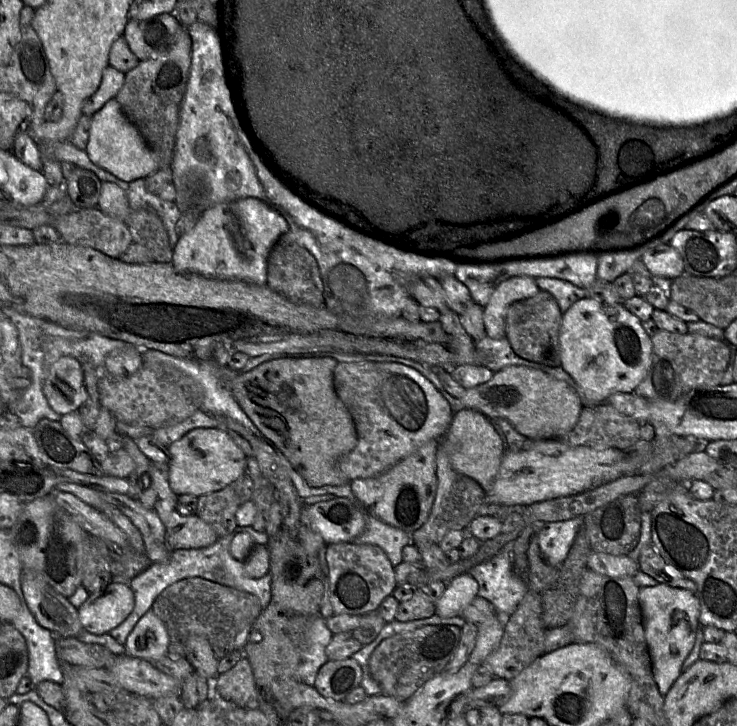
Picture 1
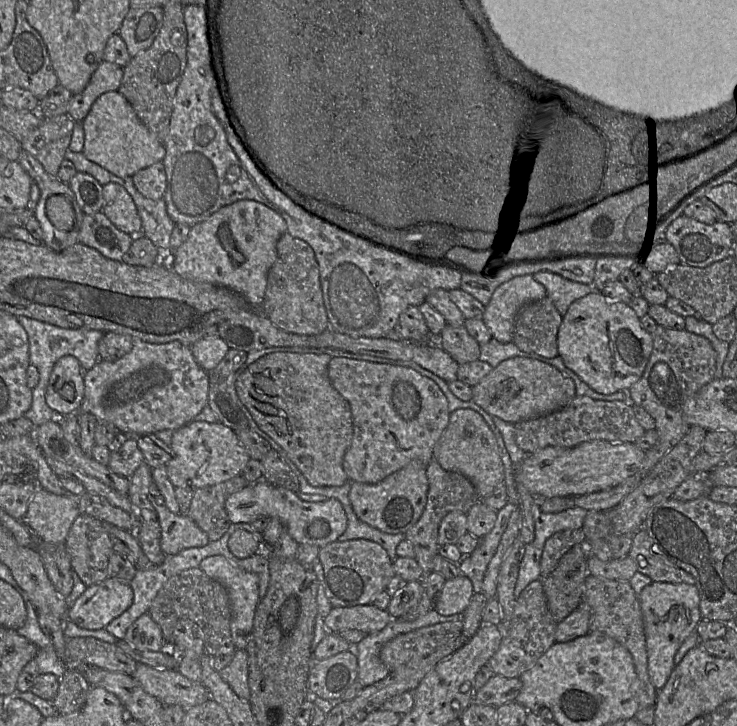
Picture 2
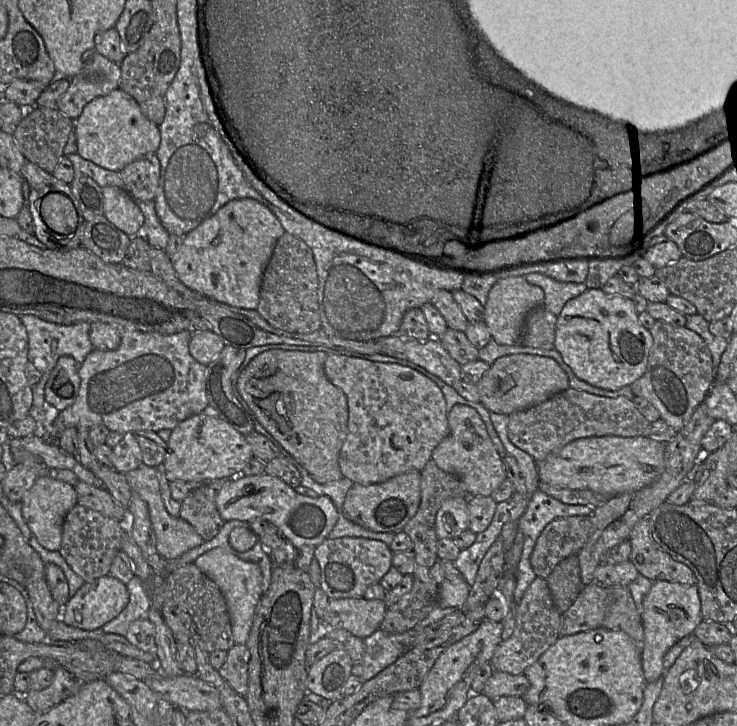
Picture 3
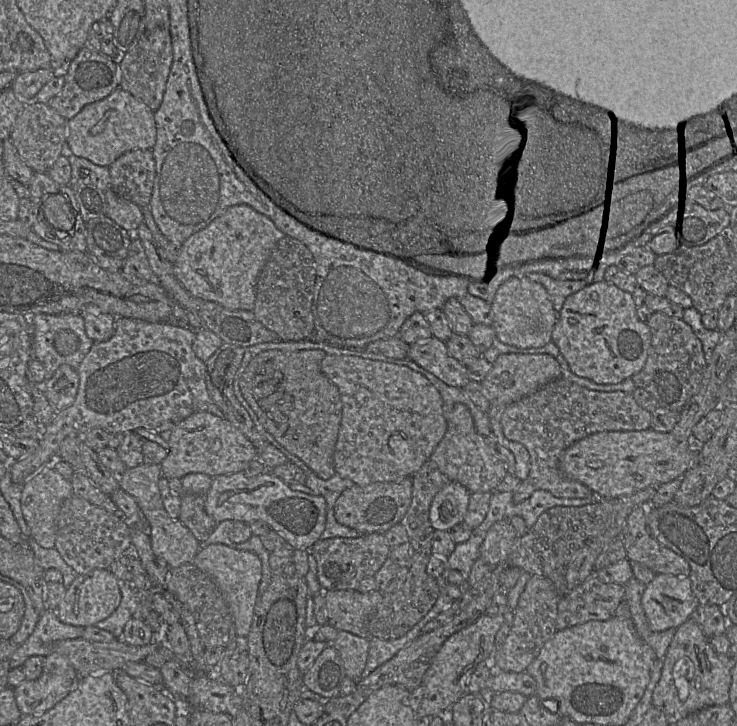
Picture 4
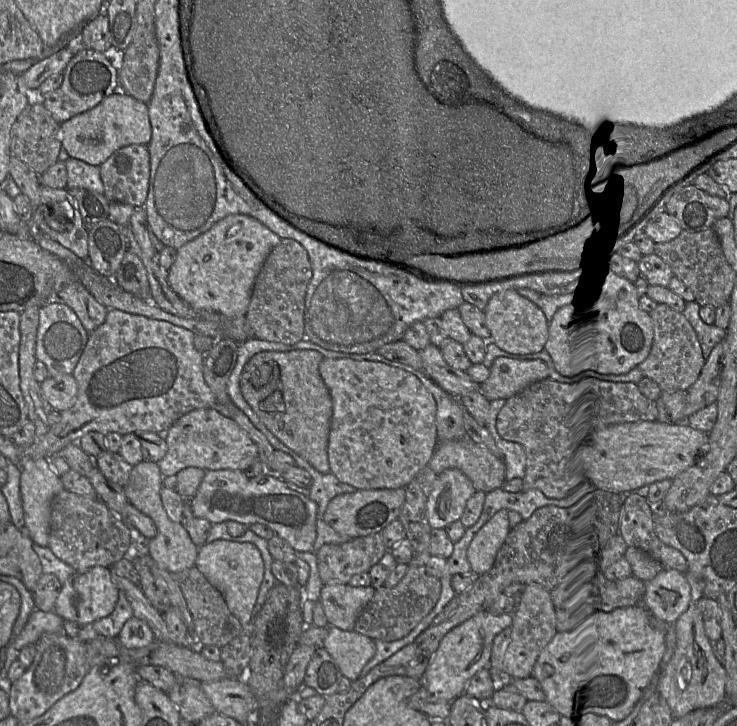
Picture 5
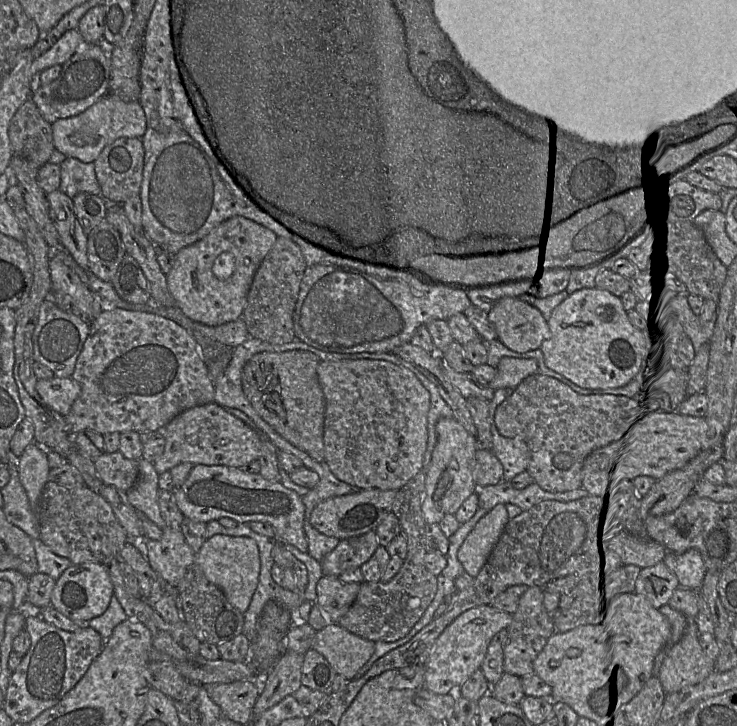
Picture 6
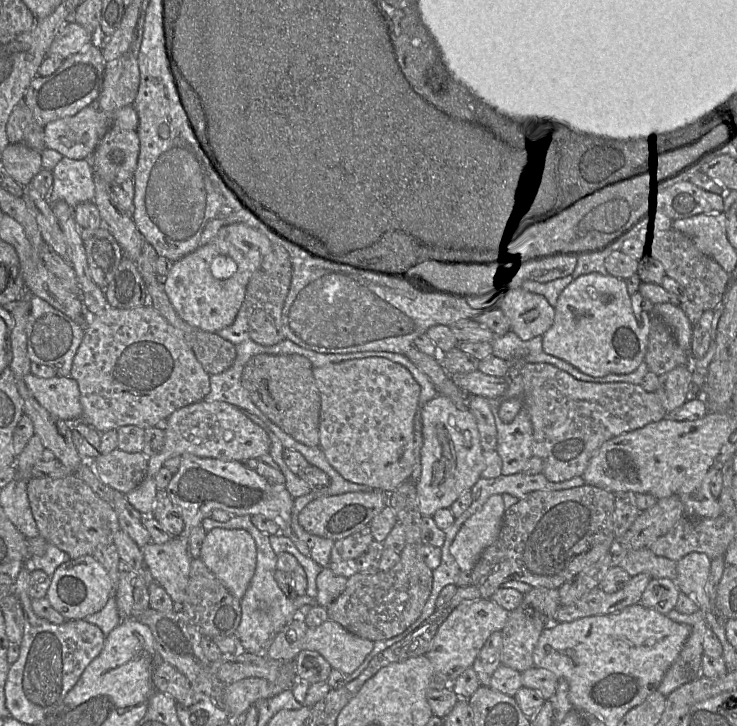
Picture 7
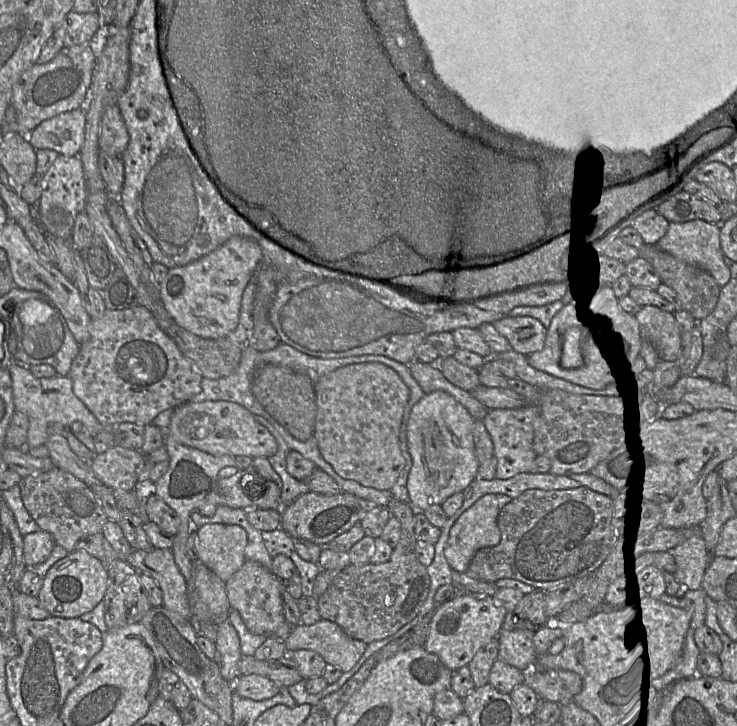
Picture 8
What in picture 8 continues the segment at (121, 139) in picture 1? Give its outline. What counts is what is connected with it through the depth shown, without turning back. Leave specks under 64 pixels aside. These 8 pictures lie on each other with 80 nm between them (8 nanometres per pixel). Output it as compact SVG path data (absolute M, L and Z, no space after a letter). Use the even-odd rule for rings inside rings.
M76 109L42 121L28 135L34 149L49 149L59 155L79 156L85 139L86 112Z

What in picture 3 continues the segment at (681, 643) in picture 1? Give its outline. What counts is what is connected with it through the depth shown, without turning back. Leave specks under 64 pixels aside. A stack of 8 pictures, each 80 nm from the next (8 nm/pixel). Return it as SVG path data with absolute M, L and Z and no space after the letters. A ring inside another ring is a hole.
M664 580L653 582L643 599L641 619L644 629L641 663L645 681L649 684L664 676L663 660L668 650L684 637L692 635L703 621L697 586Z

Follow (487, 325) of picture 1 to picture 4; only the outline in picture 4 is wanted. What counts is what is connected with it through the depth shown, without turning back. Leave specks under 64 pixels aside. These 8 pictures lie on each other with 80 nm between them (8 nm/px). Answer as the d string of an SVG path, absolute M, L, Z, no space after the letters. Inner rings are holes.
M514 275L506 280L488 305L493 338L518 348L541 347L549 343L558 314L553 311L544 287L525 276Z

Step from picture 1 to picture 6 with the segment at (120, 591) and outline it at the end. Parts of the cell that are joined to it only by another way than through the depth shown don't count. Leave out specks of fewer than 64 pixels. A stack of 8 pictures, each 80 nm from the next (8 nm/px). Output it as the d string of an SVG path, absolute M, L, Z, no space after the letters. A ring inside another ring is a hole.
M72 564L56 581L51 595L51 605L75 622L88 622L106 611L113 595L114 586L103 564Z

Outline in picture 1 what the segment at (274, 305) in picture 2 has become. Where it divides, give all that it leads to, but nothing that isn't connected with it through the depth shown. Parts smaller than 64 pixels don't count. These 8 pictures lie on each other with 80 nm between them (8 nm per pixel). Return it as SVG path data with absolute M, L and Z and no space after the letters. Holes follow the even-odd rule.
M289 232L281 235L270 251L267 260L267 283L274 292L297 304L308 304L313 307L325 307L323 282L318 264L313 255L298 245Z

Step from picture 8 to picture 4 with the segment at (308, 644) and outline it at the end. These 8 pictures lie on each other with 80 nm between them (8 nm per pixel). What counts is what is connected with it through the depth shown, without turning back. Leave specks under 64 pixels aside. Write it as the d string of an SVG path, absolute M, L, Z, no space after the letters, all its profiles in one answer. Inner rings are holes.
M339 631L332 646L339 652L346 677L358 681L366 666L370 641L346 631Z

